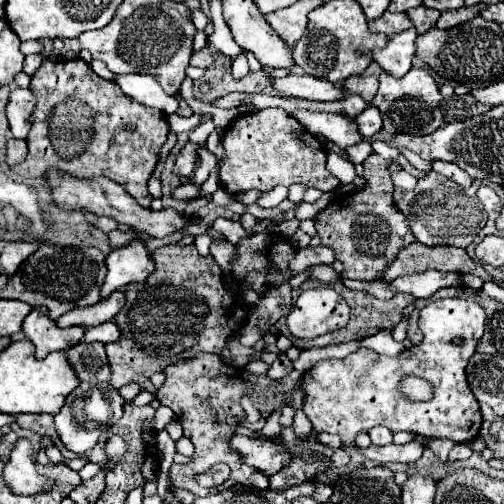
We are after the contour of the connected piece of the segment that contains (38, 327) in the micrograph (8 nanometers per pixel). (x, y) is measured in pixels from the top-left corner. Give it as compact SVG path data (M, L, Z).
M33 308L29 316L23 320L21 328L27 336L27 340L35 346L35 358L41 360L51 352L67 350L73 344L83 340L85 328L71 326L71 328L57 328L53 320L49 320L47 308Z

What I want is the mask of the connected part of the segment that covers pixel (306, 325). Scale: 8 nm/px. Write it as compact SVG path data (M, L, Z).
M333 288L303 290L287 316L293 336L319 336L347 326L351 308Z

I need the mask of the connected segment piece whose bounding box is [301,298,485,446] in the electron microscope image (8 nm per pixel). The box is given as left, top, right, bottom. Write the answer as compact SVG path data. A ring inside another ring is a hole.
M463 298L431 300L419 312L419 328L423 332L423 342L409 348L409 350L403 350L401 354L397 354L393 358L381 356L373 350L357 350L355 354L349 354L343 360L323 360L323 362L317 362L311 370L307 370L303 374L303 384L301 384L303 412L307 414L309 422L313 424L313 430L317 434L321 434L321 432L337 434L343 440L345 446L353 446L355 438L361 432L369 432L373 426L387 426L393 432L407 430L407 432L415 432L419 436L449 438L449 440L455 440L455 442L469 442L469 440L477 438L483 420L481 420L479 402L469 392L465 370L469 358L475 354L475 346L477 346L479 338L483 336L485 310L477 302L463 300ZM457 336L463 338L461 346L453 346L453 342L451 342ZM409 374L425 376L429 382L435 384L433 400L421 402L421 404L409 404L409 400L405 400L401 396L397 386L401 378ZM355 378L363 378L363 382L359 386L355 386Z

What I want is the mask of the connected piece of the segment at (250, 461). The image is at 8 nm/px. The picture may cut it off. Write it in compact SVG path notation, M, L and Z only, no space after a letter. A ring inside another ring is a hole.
M235 435L230 440L230 445L248 465L261 470L267 476L279 472L289 462L289 456L285 456L285 450L279 444L271 442L269 438Z

